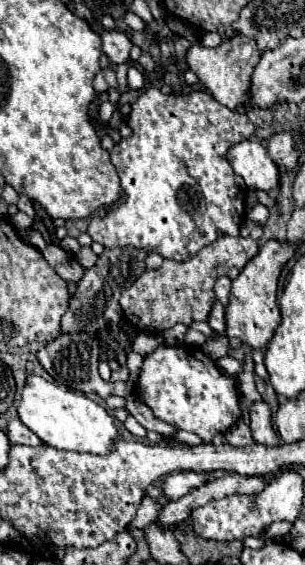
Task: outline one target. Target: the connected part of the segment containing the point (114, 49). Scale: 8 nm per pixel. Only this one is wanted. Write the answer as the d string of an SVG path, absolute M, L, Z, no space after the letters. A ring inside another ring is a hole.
M103 31L103 51L113 63L127 63L129 61L129 51L131 51L131 41L119 33L119 31Z

